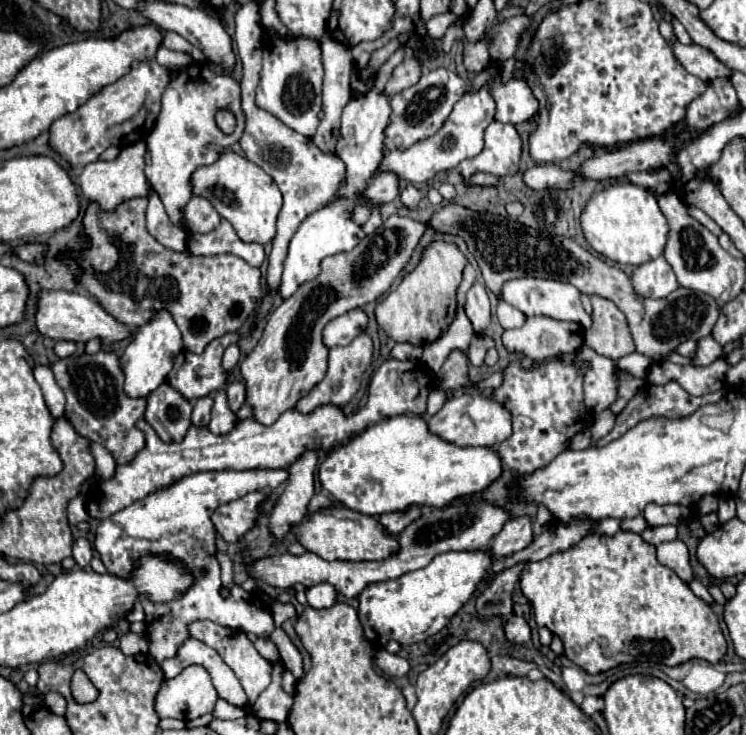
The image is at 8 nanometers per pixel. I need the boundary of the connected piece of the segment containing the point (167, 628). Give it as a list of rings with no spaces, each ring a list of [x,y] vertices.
[[[226,470],[226,472],[202,472],[202,474],[190,474],[186,478],[176,480],[174,484],[170,484],[168,488],[162,488],[158,492],[148,494],[142,500],[132,502],[130,506],[126,506],[124,510],[112,514],[108,520],[102,520],[96,528],[96,538],[94,538],[94,548],[98,550],[104,566],[108,568],[110,574],[116,576],[124,576],[128,578],[136,568],[138,562],[144,555],[154,554],[158,556],[170,556],[174,560],[180,560],[186,568],[188,574],[194,576],[194,584],[192,588],[188,588],[188,592],[180,594],[176,600],[170,602],[152,602],[148,600],[148,596],[140,596],[140,604],[146,612],[146,632],[148,632],[148,642],[150,642],[150,654],[156,658],[156,662],[164,662],[166,658],[174,658],[178,648],[184,644],[184,640],[188,640],[188,624],[194,620],[212,620],[216,624],[224,624],[228,628],[238,628],[242,632],[252,632],[256,636],[270,636],[270,632],[274,630],[274,620],[272,614],[268,610],[268,604],[258,596],[258,594],[248,594],[238,586],[232,586],[228,592],[228,596],[222,596],[222,580],[220,580],[220,564],[216,560],[216,530],[214,524],[210,520],[212,512],[220,506],[220,504],[228,504],[248,492],[256,492],[256,490],[276,490],[278,486],[282,486],[288,478],[286,470],[244,470],[244,472],[236,472],[236,470]]]

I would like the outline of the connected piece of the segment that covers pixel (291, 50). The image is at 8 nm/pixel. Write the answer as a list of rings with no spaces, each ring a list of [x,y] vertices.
[[[272,40],[264,46],[264,62],[260,72],[260,84],[256,90],[256,104],[258,108],[280,118],[288,128],[312,138],[320,124],[322,112],[322,74],[322,52],[316,40]]]

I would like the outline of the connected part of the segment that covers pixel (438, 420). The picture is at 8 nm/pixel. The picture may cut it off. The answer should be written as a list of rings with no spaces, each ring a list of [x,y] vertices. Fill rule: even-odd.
[[[466,392],[462,396],[450,398],[444,408],[430,418],[428,426],[430,432],[458,446],[496,446],[508,436],[512,436],[512,412],[508,412],[504,404],[492,400],[492,396],[484,396],[480,392]]]

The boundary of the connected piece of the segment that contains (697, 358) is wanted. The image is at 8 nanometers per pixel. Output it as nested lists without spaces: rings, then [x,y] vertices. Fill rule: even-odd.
[[[706,336],[704,340],[698,340],[696,354],[692,356],[694,366],[708,366],[718,358],[726,358],[726,352],[720,344],[716,344],[716,340],[712,336]]]

